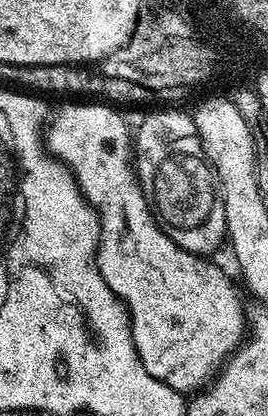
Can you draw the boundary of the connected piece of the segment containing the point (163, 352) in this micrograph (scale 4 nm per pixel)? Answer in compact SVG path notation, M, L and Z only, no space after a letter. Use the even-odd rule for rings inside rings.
M77 102L74 104L77 104L74 108L65 108L58 116L56 113L52 117L51 123L47 128L47 148L62 164L69 167L69 171L73 173L73 176L77 180L77 185L81 188L81 193L97 209L97 215L101 218L101 240L97 244L97 251L99 253L97 257L97 269L101 272L103 282L107 282L107 286L113 288L114 294L120 300L125 301L125 306L129 309L129 325L133 327L135 350L139 354L139 358L143 362L147 374L151 374L151 378L159 378L159 382L171 386L182 394L196 393L198 390L204 389L217 376L225 361L241 347L243 341L246 339L245 308L241 305L241 296L237 293L237 288L233 285L232 278L219 265L212 264L212 259L204 256L196 256L193 252L183 250L178 244L171 242L171 238L167 238L167 234L163 234L163 230L153 218L153 213L149 211L149 204L145 200L141 183L138 182L137 173L134 165L131 163L131 128L125 125L124 118L117 113L120 111L105 102ZM125 244L129 244L129 249L126 250L125 257L118 264L113 264L112 256L119 255L124 250Z

